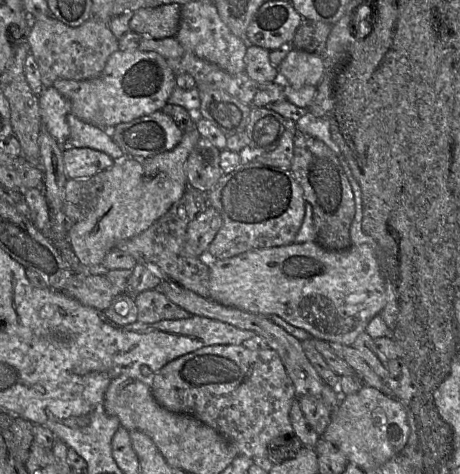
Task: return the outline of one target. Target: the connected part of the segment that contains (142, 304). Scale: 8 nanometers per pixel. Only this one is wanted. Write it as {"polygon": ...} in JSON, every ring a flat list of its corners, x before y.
{"polygon":[[155,289,139,293,135,296,135,303,138,309,137,321,145,324,162,320,186,319,192,316,188,311]]}

